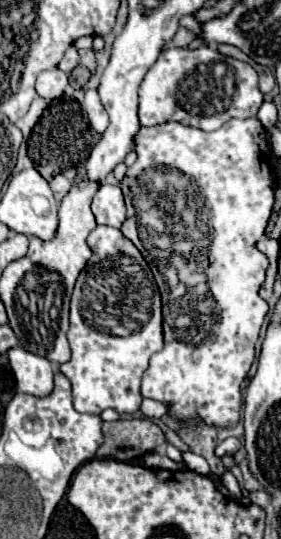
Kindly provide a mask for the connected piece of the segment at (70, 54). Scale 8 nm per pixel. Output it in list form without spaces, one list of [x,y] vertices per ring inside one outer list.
[[[70,46],[70,48],[66,50],[66,54],[64,54],[62,62],[60,62],[60,68],[62,68],[64,72],[68,72],[68,74],[70,74],[74,66],[78,66],[78,50],[76,50],[74,46]]]

